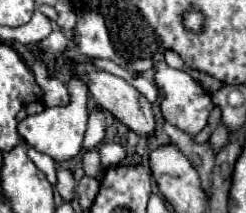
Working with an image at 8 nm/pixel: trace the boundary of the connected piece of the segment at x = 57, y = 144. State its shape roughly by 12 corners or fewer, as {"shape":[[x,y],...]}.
{"shape":[[67,82],[69,102],[27,116],[21,138],[55,162],[81,152],[87,86]]}

